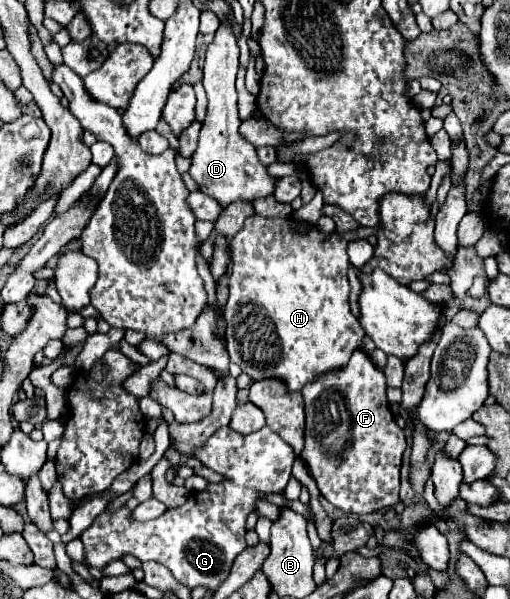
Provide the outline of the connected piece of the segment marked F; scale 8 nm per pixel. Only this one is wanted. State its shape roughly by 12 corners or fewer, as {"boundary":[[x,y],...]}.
{"boundary":[[356,350],[302,388],[302,460],[362,516],[398,502],[406,438]]}

